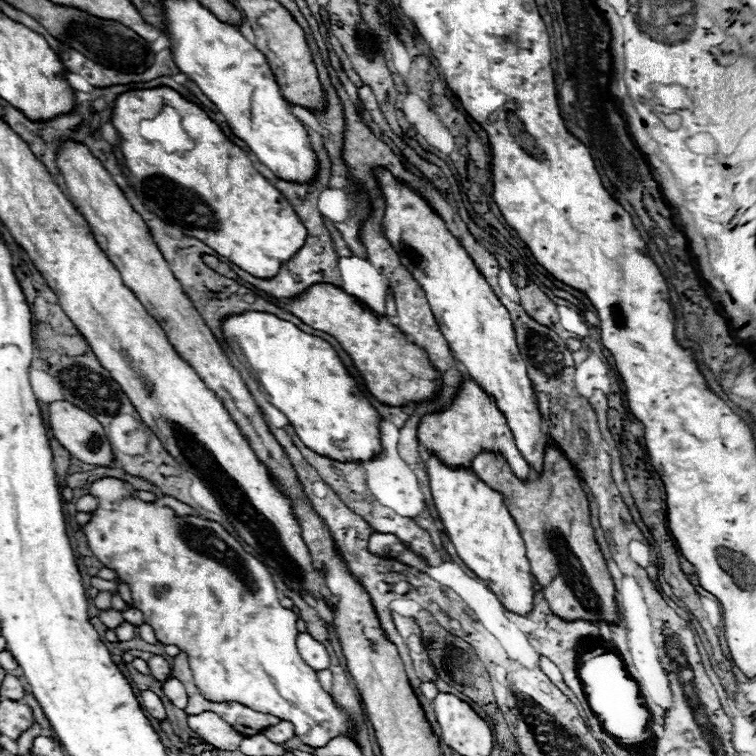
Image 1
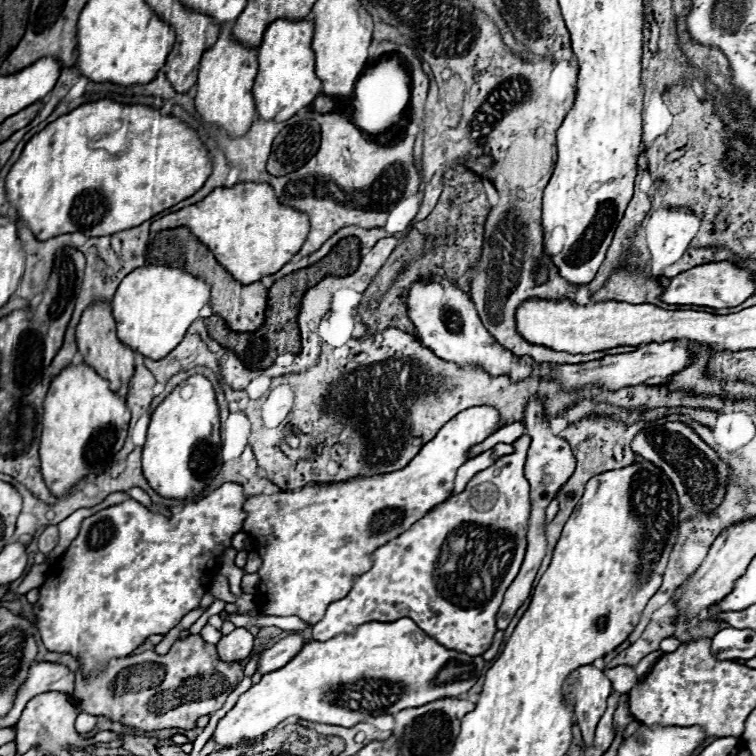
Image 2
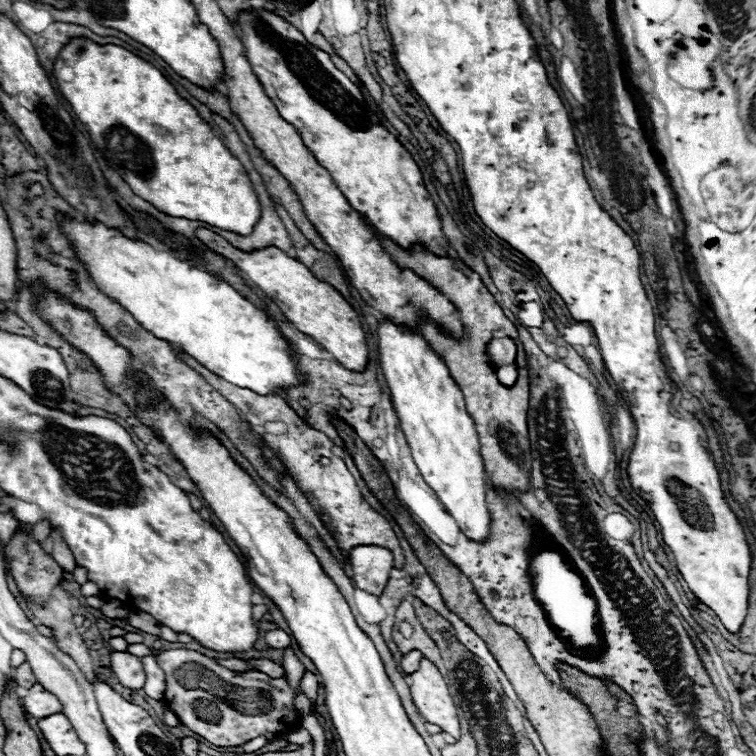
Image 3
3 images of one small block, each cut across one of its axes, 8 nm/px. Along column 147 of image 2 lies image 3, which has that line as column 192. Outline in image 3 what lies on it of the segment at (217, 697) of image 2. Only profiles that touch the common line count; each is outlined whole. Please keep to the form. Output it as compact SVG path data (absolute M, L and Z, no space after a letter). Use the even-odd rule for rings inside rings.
M194 650L160 652L156 660L166 674L168 708L186 728L216 746L242 746L256 736L280 738L284 732L300 728L292 710L294 692L286 678L274 680L264 672L232 672Z

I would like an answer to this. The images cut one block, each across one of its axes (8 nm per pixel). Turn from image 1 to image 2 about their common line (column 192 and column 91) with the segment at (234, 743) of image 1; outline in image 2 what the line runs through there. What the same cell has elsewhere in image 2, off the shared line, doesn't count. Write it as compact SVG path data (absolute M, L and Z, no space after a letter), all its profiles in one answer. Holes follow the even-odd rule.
M80 714L80 716L76 718L76 730L78 730L80 734L86 734L86 732L94 730L96 724L98 724L98 718L92 716L92 714Z

